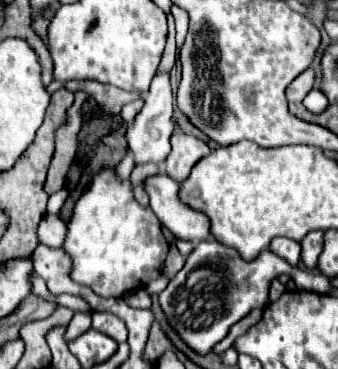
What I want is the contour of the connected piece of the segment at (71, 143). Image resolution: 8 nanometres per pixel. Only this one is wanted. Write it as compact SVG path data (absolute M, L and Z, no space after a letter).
M76 93L76 99L72 107L66 113L66 123L56 129L56 153L52 157L52 165L48 171L48 179L44 185L44 191L52 195L54 191L64 187L66 173L74 161L76 147L78 147L78 133L82 129L82 105L86 101L86 93Z

